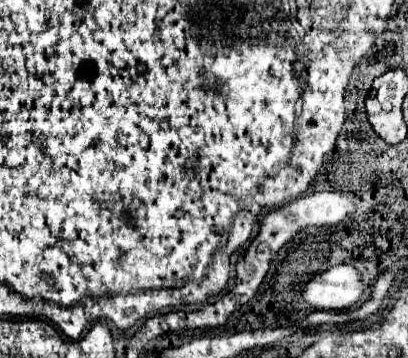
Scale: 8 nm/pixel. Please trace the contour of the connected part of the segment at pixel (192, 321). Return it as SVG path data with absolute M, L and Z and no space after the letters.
M206 304L203 309L186 313L186 327L189 329L206 329L223 326L230 314L222 314L217 311L214 304Z

